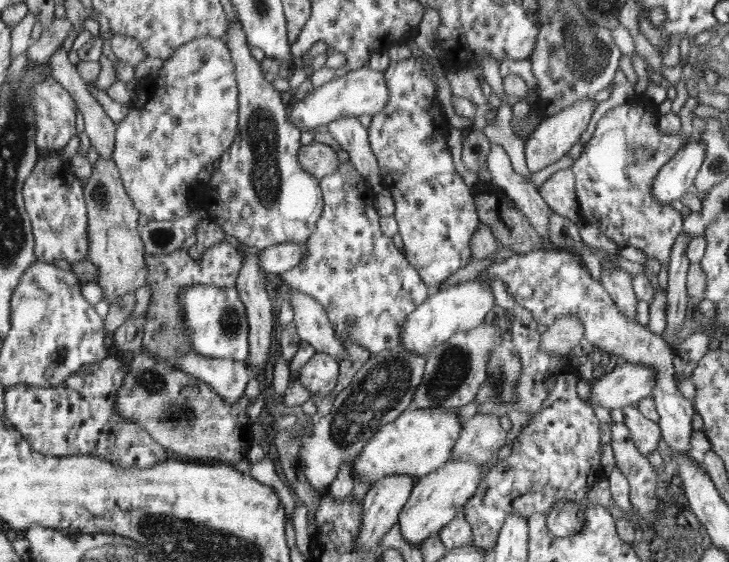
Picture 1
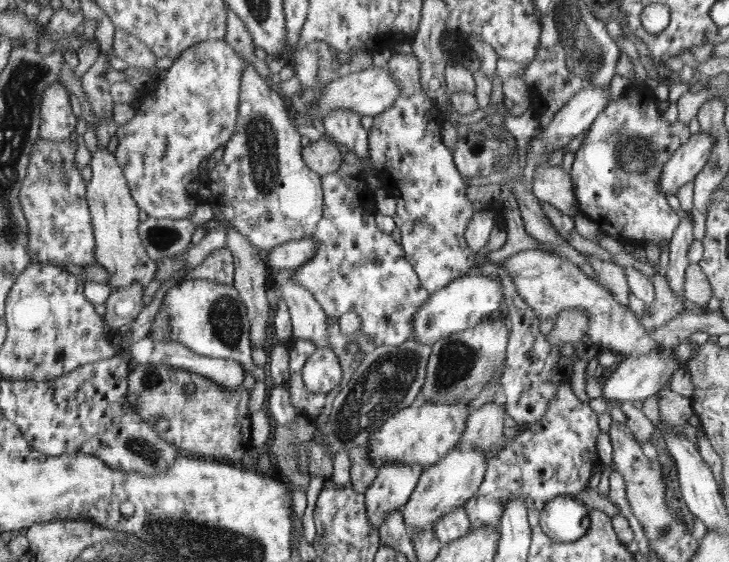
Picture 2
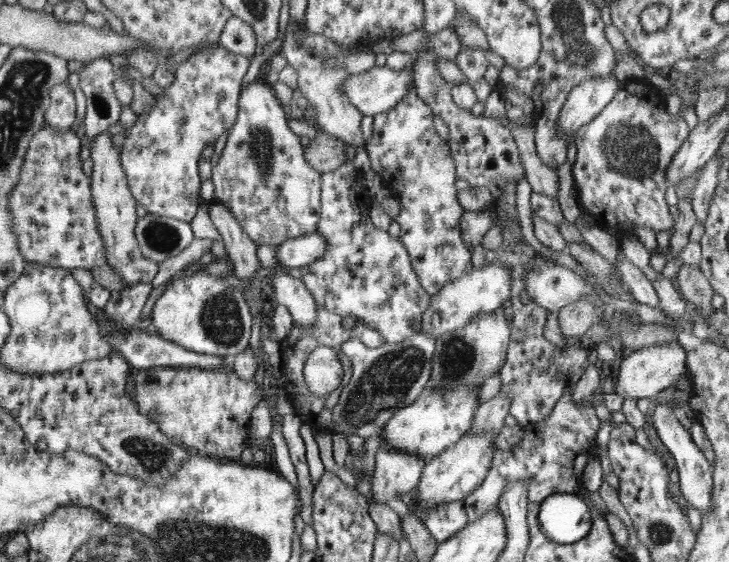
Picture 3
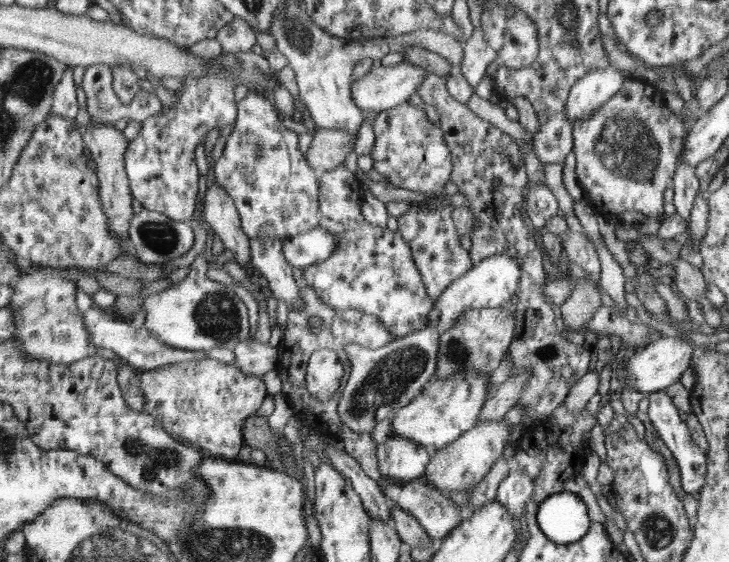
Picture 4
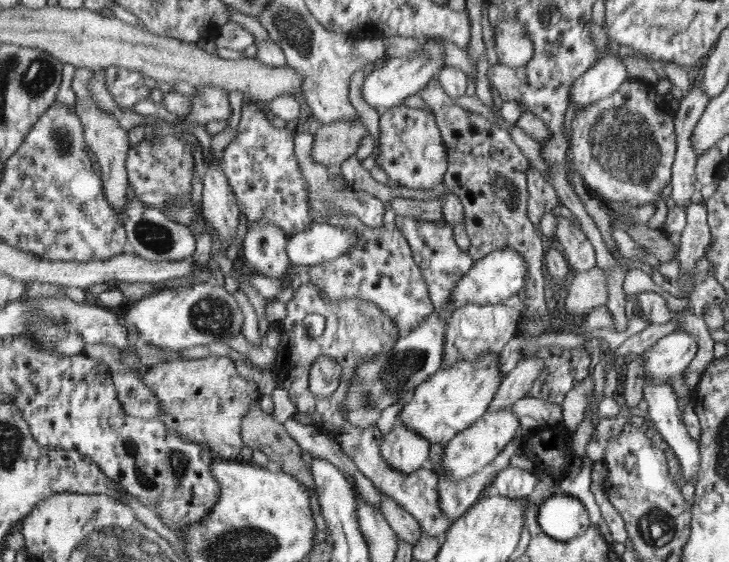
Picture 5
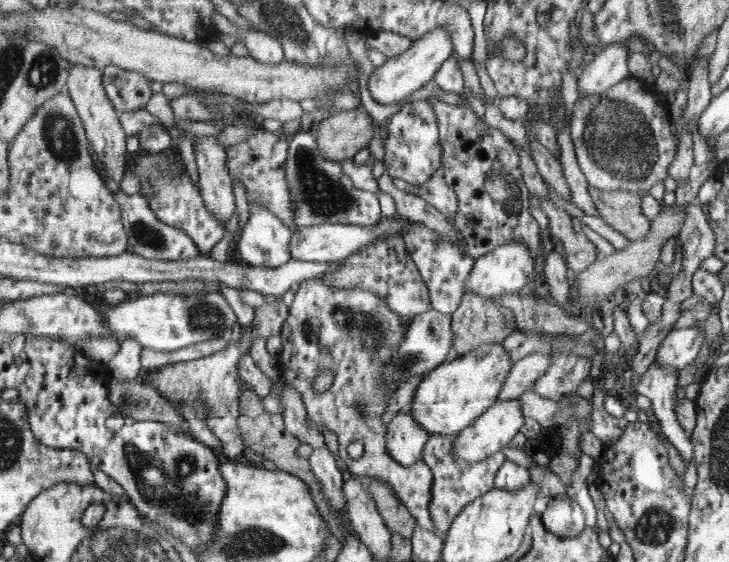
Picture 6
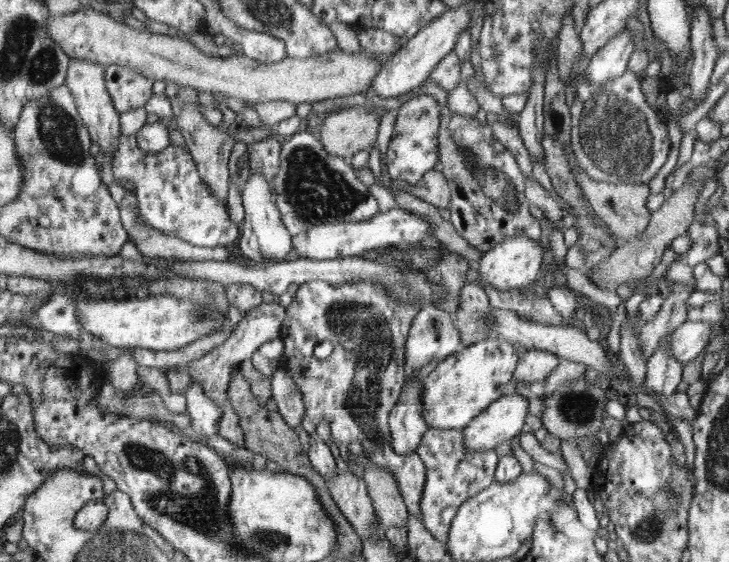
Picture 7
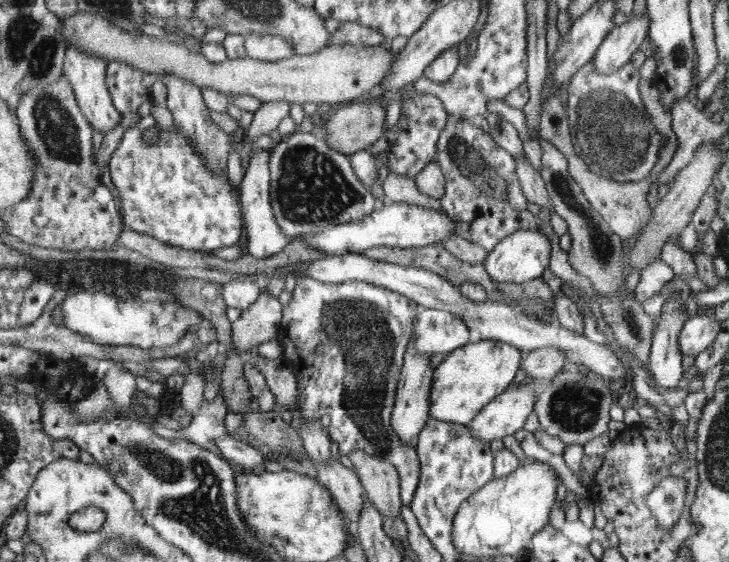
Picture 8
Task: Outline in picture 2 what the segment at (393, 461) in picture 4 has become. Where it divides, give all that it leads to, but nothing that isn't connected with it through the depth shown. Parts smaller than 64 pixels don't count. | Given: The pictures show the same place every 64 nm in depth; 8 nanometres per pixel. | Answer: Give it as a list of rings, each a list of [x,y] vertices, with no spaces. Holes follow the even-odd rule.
[[[386,462],[378,468],[377,476],[365,492],[366,512],[372,528],[379,530],[378,526],[388,514],[398,514],[398,508],[408,502],[414,487],[418,486],[422,471],[416,464],[406,466],[400,462]]]

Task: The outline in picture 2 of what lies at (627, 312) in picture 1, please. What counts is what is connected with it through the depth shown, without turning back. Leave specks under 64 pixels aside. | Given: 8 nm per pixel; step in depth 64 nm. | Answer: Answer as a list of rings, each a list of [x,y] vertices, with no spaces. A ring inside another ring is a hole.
[[[586,254],[586,262],[592,266],[603,288],[610,292],[613,298],[625,308],[630,304],[630,288],[626,272],[614,263],[602,261],[595,256]]]

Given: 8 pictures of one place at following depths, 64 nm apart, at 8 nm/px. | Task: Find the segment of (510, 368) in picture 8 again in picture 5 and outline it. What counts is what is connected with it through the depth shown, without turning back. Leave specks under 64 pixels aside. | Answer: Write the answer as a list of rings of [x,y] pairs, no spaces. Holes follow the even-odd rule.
[[[486,354],[478,361],[461,361],[450,368],[441,367],[420,384],[400,410],[397,419],[406,429],[424,436],[429,444],[448,444],[473,427],[489,409],[504,381],[498,367],[499,356]]]

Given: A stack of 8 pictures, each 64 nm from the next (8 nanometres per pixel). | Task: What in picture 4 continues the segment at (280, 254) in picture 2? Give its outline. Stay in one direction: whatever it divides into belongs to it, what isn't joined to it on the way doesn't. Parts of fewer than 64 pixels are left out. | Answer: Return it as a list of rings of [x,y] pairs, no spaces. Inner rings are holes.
[[[318,226],[312,231],[286,239],[282,245],[282,254],[288,264],[304,270],[330,258],[340,242],[336,234],[326,232],[322,226]]]

